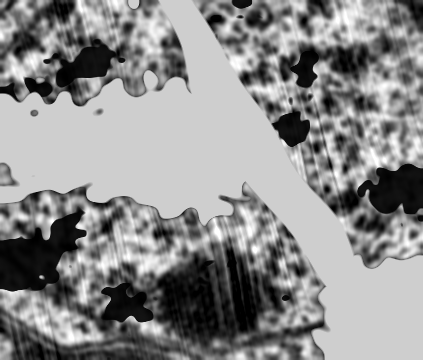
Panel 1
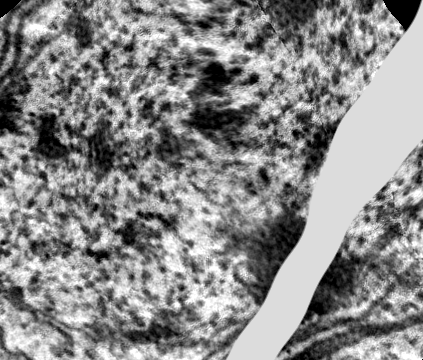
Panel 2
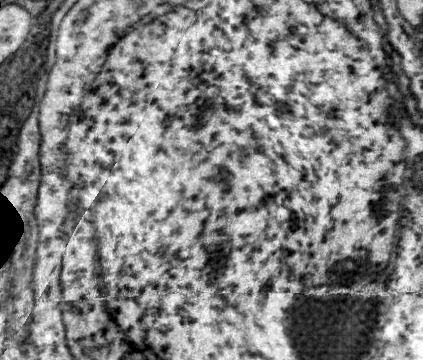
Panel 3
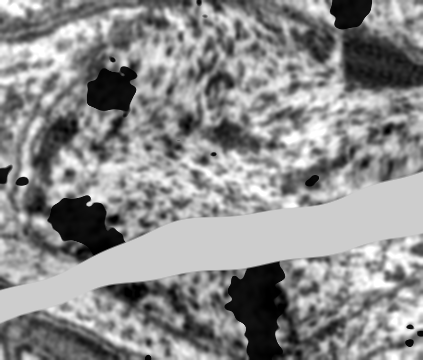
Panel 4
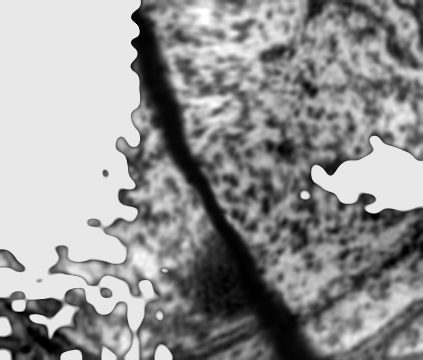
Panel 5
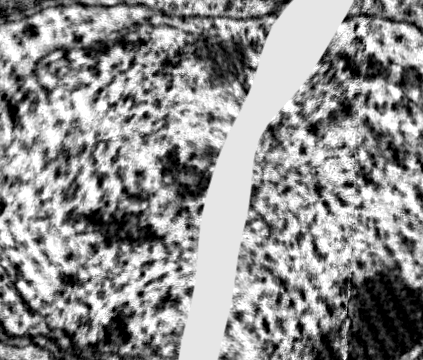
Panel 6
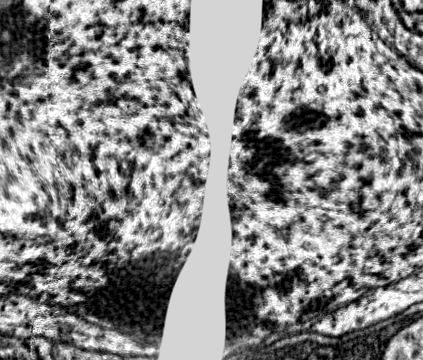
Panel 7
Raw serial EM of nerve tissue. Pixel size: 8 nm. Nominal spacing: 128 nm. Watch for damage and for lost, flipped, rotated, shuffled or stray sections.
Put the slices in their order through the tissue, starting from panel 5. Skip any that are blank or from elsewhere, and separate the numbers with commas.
5, 1, 7, 2, 6, 3, 4

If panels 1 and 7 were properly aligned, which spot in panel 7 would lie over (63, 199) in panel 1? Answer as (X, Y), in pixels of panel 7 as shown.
(388, 221)

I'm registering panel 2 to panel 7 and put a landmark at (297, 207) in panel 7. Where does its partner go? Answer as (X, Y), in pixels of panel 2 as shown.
(139, 220)

